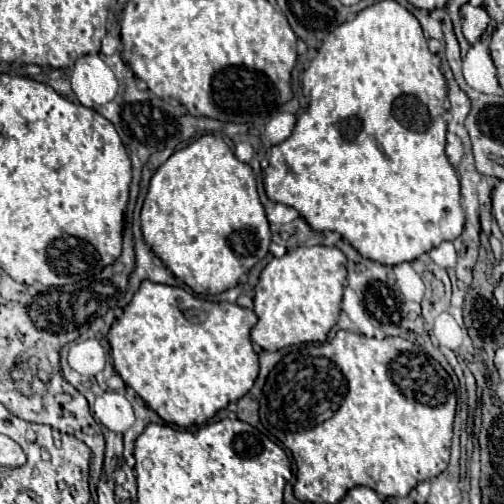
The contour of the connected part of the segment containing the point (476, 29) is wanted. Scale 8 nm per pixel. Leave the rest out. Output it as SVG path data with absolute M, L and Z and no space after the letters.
M465 3L459 13L461 13L463 35L473 45L481 37L481 33L487 29L491 17L481 5L471 5L471 3Z

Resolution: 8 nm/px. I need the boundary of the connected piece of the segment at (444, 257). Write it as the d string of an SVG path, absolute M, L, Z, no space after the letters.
M441 243L439 247L429 251L429 257L441 267L441 269L451 269L457 265L457 251L453 247L453 243Z

